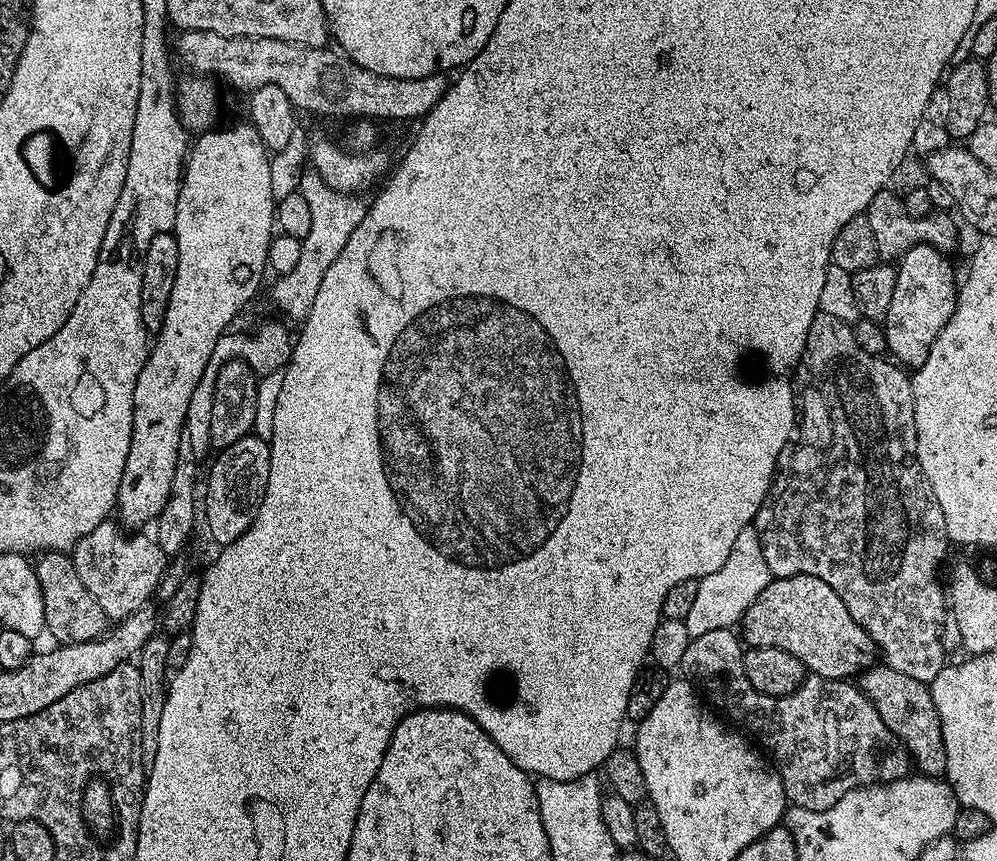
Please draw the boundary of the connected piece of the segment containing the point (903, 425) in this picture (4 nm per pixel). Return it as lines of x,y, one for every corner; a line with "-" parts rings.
819,311
814,322
810,322
810,334
806,338
804,353
796,368
794,392
798,397
798,431
790,447
780,458
776,474
772,477
772,488
768,492
768,497
762,502
754,521
762,546
762,558
766,558
766,566
772,571
773,577
810,574
814,578
822,578
822,582
829,584
834,594
838,594
838,598
846,602
846,610
850,610
854,622
858,622
858,626
862,626
862,630
870,634
883,663
918,682
931,685
932,680
938,678
938,670
942,670
946,663
946,657
944,657
946,592
945,589
944,592
940,589
940,584
936,581
936,571
939,570
940,563
948,556
950,541
942,506
938,506
928,480
924,477
924,471
916,460
914,394
909,373
903,367
893,363
891,359
866,354
866,350
858,346
851,324

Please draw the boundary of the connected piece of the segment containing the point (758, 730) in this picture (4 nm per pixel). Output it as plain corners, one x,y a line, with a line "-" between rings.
719,628
691,637
678,668
705,697
708,695
718,707
724,708
725,714
733,720
733,725
741,724
736,726
748,728
747,735
753,741
760,740
759,747
767,753
776,771
780,773
789,805
815,812
826,810
850,790
894,782
909,775
910,757
903,742
889,730
886,722
882,722
878,710
874,710
872,703
864,697
855,683
848,680
827,680
808,674
798,690
794,690
789,696
762,694
754,690
754,686
750,686
746,678
745,649
742,647
741,637
734,633
732,628

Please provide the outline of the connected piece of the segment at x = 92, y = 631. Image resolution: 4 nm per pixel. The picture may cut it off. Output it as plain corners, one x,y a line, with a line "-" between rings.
41,552
35,557
34,567
40,589
44,595
44,623
47,635
52,635
57,645
75,644
97,640
110,627
108,615
94,602
94,594
82,586
82,578
72,569
68,552

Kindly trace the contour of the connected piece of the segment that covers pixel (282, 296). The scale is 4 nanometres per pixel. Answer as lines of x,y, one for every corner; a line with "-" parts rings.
315,170
305,171
299,192
310,206
310,232
299,241
296,265
272,288
272,300
277,310
285,312
295,322
303,321
310,306
314,306
314,297
318,294
318,286
322,286
322,278
326,278
326,270
334,266
334,258
342,254
342,246
350,242
350,234
354,234
366,211
365,201
331,188

